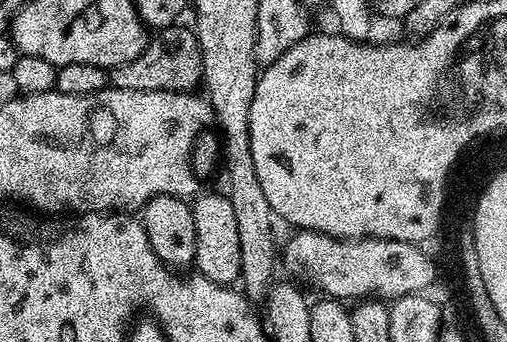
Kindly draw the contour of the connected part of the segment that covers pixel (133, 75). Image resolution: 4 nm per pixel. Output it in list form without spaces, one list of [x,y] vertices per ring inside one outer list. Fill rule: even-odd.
[[[172,25],[156,30],[145,50],[133,57],[133,61],[110,68],[110,86],[125,90],[194,92],[203,82],[201,49],[194,30],[183,26]]]

